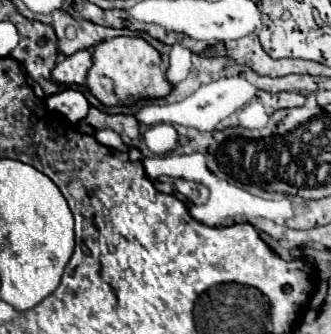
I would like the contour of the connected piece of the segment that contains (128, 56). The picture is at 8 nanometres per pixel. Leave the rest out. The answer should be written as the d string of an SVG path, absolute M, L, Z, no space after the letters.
M114 37L94 47L92 67L88 71L88 89L104 105L122 105L146 97L166 97L172 85L162 71L160 53L142 37Z

